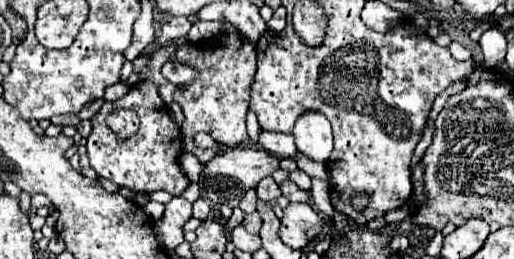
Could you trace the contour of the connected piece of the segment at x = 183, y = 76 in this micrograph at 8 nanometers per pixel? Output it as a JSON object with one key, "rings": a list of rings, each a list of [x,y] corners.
{"rings":[[[166,61],[162,66],[162,74],[165,78],[173,84],[185,84],[192,83],[200,77],[198,69],[194,69],[192,65],[188,63],[180,63],[180,61]]]}

